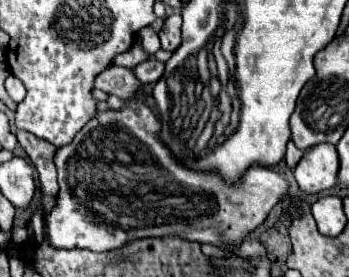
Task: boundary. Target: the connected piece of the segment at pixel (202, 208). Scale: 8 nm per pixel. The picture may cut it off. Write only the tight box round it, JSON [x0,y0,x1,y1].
[45,98,287,252]

